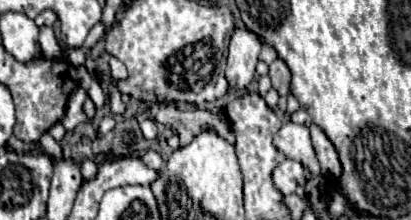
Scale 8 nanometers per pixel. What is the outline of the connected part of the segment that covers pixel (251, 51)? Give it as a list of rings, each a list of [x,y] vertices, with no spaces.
[[[235,29],[231,35],[229,43],[229,57],[227,57],[227,79],[229,79],[229,89],[245,89],[253,75],[255,75],[255,65],[259,61],[261,53],[261,37],[255,35],[249,29]]]

